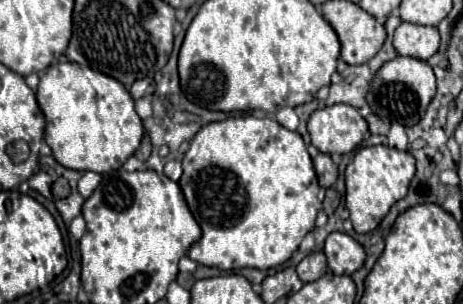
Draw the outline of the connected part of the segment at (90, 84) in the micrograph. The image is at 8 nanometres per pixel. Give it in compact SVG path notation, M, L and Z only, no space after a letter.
M75 62L53 64L41 74L37 102L45 116L45 142L53 150L53 158L65 168L105 174L119 170L139 148L143 124L135 112L133 98L121 82L101 72Z

